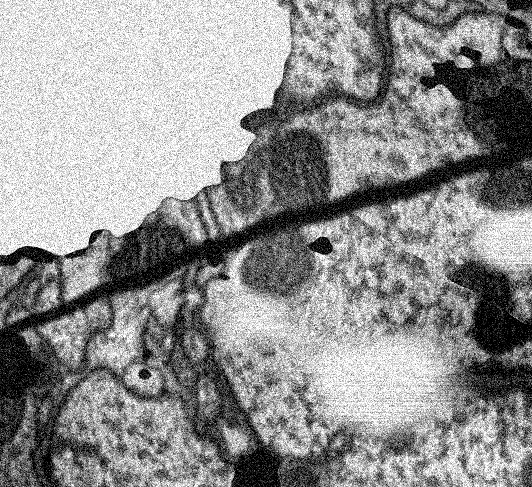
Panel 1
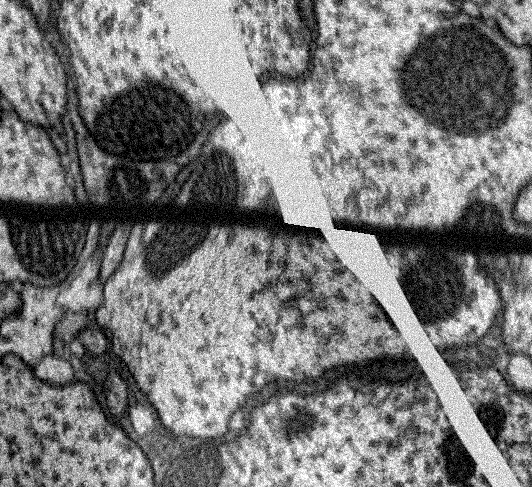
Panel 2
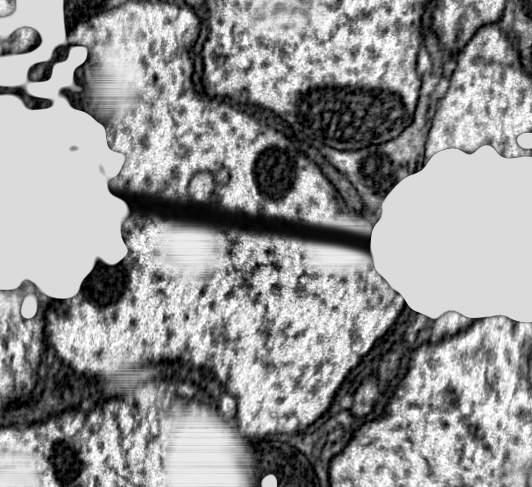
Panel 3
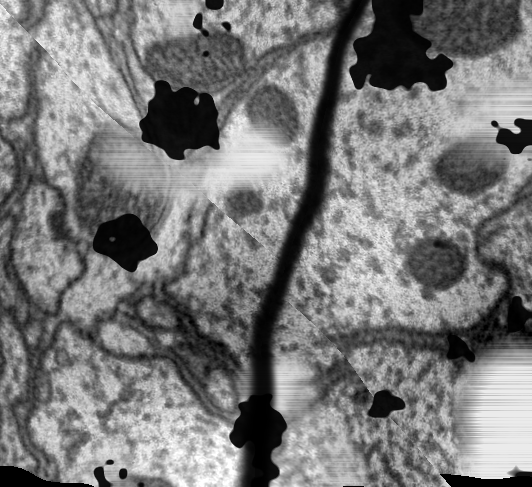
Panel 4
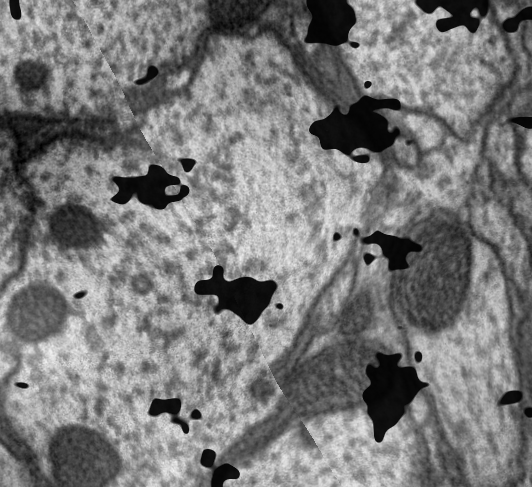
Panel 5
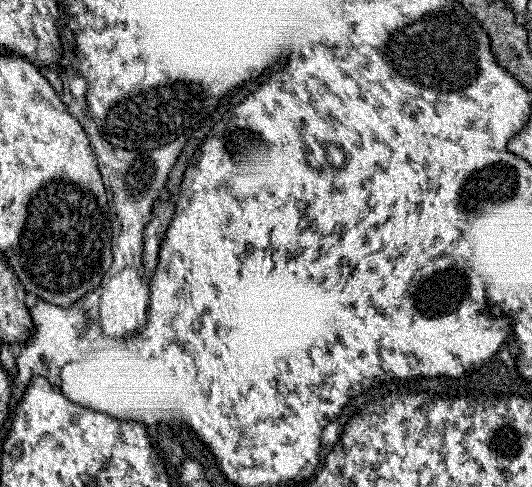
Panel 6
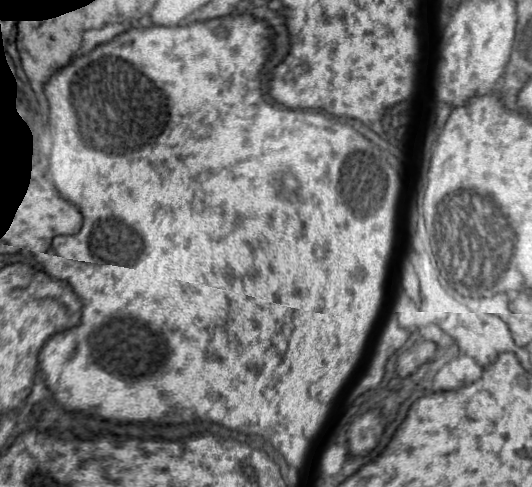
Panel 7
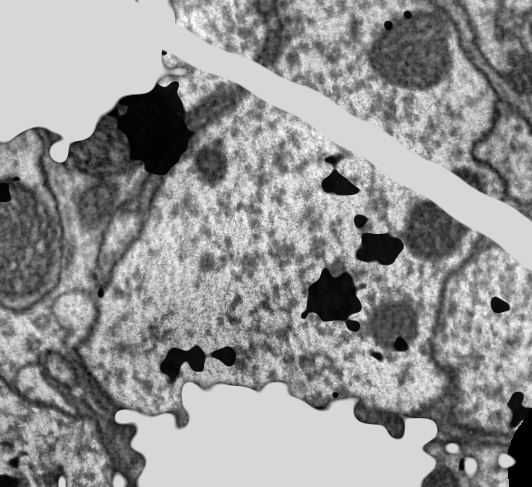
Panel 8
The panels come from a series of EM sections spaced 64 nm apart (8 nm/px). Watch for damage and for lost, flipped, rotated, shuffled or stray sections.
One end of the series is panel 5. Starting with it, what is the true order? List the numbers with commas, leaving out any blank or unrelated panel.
5, 8, 6, 3, 4, 7, 2, 1

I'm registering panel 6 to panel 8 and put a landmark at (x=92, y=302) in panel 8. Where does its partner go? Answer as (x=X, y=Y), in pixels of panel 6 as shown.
(x=139, y=286)

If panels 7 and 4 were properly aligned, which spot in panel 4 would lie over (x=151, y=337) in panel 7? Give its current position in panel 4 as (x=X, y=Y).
(x=420, y=254)

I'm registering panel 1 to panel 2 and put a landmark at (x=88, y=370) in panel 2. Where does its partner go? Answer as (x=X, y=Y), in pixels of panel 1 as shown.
(x=177, y=379)

